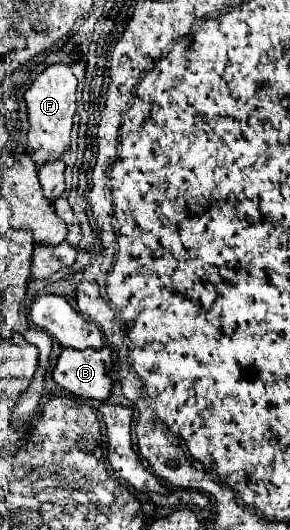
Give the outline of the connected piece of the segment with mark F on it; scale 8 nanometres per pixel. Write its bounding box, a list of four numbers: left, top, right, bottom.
[24,64,76,166]

